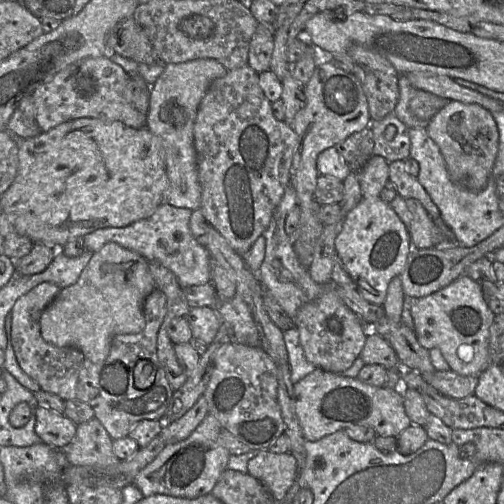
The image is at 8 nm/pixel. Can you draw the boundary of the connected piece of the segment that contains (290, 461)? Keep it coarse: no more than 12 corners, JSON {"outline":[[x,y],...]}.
{"outline":[[257,451],[248,474],[281,503],[298,477],[290,452]]}

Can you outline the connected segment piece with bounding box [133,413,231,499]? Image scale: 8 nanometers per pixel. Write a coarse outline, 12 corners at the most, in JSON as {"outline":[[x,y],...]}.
{"outline":[[208,413],[133,485],[144,497],[210,494],[230,452]]}

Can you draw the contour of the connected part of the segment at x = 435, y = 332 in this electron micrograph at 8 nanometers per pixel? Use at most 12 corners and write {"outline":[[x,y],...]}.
{"outline":[[461,275],[414,299],[420,345],[450,370],[486,368],[496,315]]}

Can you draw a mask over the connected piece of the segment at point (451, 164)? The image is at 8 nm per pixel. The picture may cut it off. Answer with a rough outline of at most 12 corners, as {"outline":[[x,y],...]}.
{"outline":[[450,100],[428,121],[453,183],[487,187],[499,143],[489,110]]}

